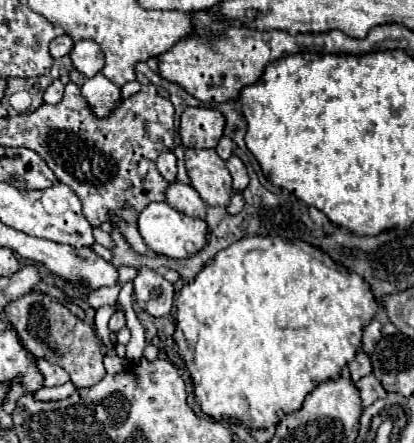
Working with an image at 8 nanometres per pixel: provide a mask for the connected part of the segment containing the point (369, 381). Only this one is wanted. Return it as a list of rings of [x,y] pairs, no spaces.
[[[371,374],[371,376],[363,376],[363,380],[355,382],[355,386],[359,388],[361,392],[361,402],[363,402],[363,408],[371,406],[375,400],[387,396],[387,390],[379,384],[379,380]]]

